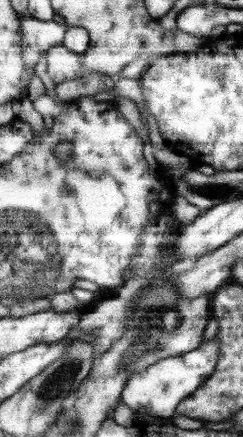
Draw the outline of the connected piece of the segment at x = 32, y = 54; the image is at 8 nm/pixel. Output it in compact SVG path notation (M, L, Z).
M20 17L22 24L21 36L23 36L24 59L28 66L28 73L34 70L43 50L61 45L65 37L66 27L51 23L45 25L41 22L36 22L31 17Z

